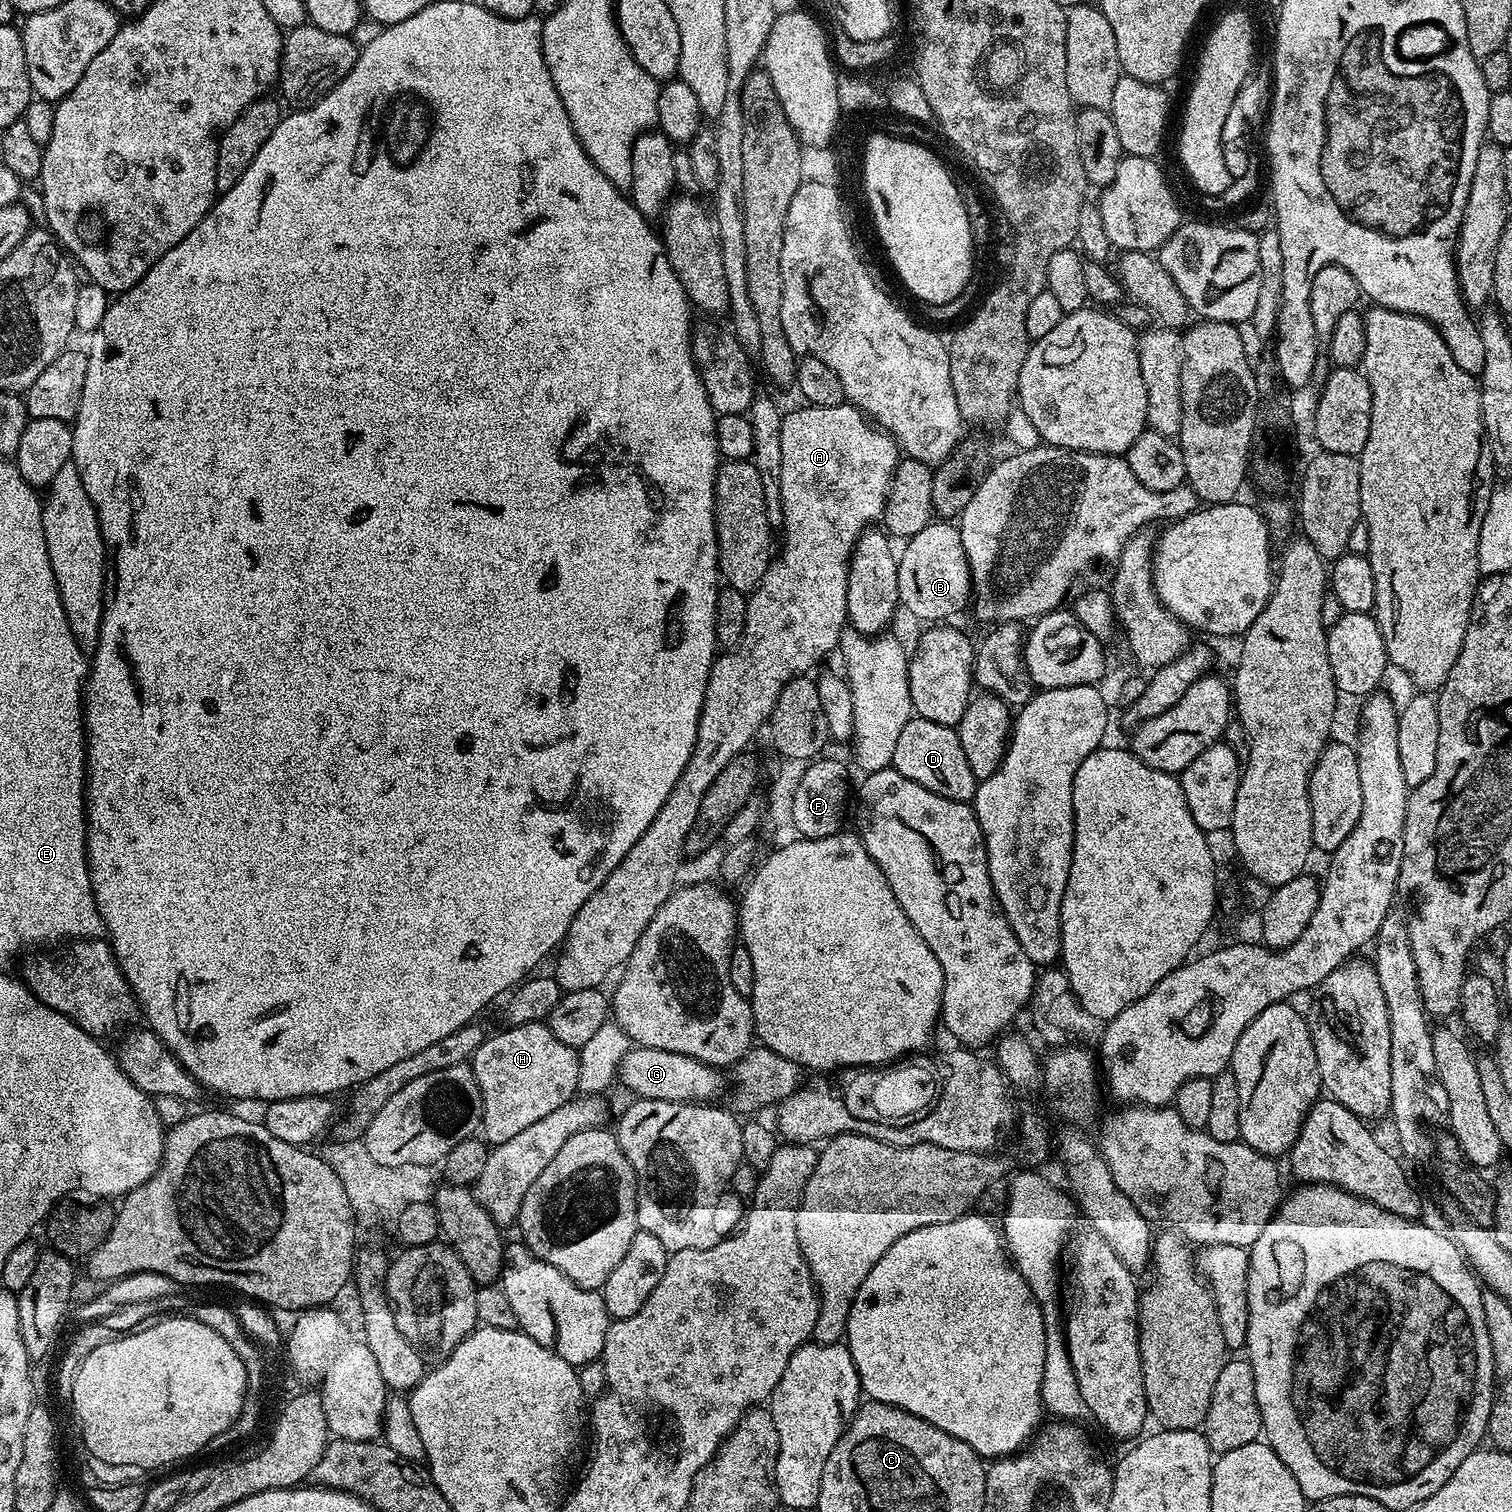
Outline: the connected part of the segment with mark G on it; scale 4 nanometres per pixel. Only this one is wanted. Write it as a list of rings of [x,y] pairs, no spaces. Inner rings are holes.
[[[632,1046],[627,1054],[622,1058],[619,1067],[618,1080],[619,1083],[624,1083],[626,1087],[629,1088],[633,1093],[631,1094],[633,1097],[639,1098],[641,1100],[665,1100],[666,1102],[678,1102],[679,1104],[690,1104],[693,1102],[708,1102],[713,1098],[712,1095],[715,1094],[716,1091],[719,1090],[720,1087],[725,1087],[726,1084],[726,1076],[725,1073],[721,1071],[719,1068],[715,1068],[712,1064],[707,1064],[706,1062],[698,1062],[698,1058],[690,1058],[686,1054],[674,1054],[670,1050],[654,1050],[653,1048],[642,1048],[639,1046]]]

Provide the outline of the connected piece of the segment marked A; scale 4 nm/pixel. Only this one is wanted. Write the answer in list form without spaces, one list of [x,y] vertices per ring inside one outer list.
[[[845,402],[838,406],[822,406],[821,408],[814,408],[811,406],[803,407],[804,408],[794,409],[790,414],[788,412],[781,422],[781,498],[782,511],[785,515],[785,522],[782,529],[782,535],[784,535],[784,549],[782,549],[781,552],[779,549],[778,555],[773,559],[772,563],[769,564],[766,574],[762,578],[762,582],[748,596],[744,639],[741,640],[737,648],[717,655],[716,661],[712,664],[710,678],[708,679],[708,685],[706,686],[706,698],[704,699],[704,705],[700,711],[698,738],[696,739],[696,745],[694,746],[694,754],[690,754],[690,762],[686,762],[686,770],[682,774],[682,778],[678,778],[674,790],[670,790],[670,798],[666,798],[662,810],[658,810],[658,818],[654,818],[654,822],[650,822],[650,826],[646,826],[646,834],[642,834],[642,838],[638,838],[638,842],[634,842],[634,846],[630,846],[626,858],[622,858],[622,862],[618,862],[618,866],[612,873],[610,873],[610,875],[608,875],[606,882],[602,887],[600,887],[594,894],[590,894],[590,898],[586,898],[582,910],[578,910],[578,914],[574,914],[574,922],[570,922],[570,930],[565,934],[564,943],[560,945],[558,955],[555,957],[555,960],[557,960],[554,979],[560,983],[560,987],[564,992],[600,988],[601,985],[603,985],[603,980],[606,979],[612,971],[615,973],[617,969],[627,964],[630,954],[638,942],[638,938],[642,938],[642,930],[646,930],[646,926],[650,926],[650,918],[654,918],[654,914],[658,914],[660,907],[664,905],[668,900],[668,897],[672,895],[674,889],[677,887],[678,881],[676,881],[676,871],[680,868],[680,859],[685,859],[686,856],[684,843],[696,826],[696,819],[698,818],[700,807],[702,806],[702,798],[706,798],[706,790],[710,790],[714,778],[718,778],[718,774],[722,774],[722,770],[726,770],[726,766],[737,754],[745,751],[745,749],[749,747],[748,743],[759,734],[760,727],[762,727],[763,724],[765,727],[765,725],[771,721],[772,711],[778,702],[778,694],[781,690],[783,690],[795,676],[811,673],[811,668],[814,667],[827,652],[835,653],[837,649],[839,649],[840,636],[846,631],[846,625],[848,624],[848,607],[846,606],[848,561],[852,559],[852,552],[856,549],[856,543],[860,541],[860,535],[869,531],[869,529],[875,525],[872,523],[874,523],[875,520],[877,523],[877,521],[884,515],[884,507],[888,501],[888,491],[890,490],[892,479],[896,473],[896,465],[899,464],[902,459],[902,452],[896,441],[893,440],[883,428],[873,424],[860,409],[850,403]]]

